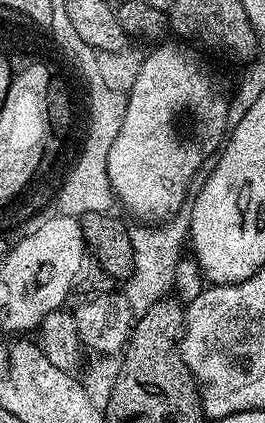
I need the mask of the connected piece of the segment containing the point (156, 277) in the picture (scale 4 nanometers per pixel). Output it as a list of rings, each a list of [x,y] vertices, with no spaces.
[[[176,214],[166,222],[154,226],[135,226],[131,228],[133,242],[133,274],[125,281],[125,295],[132,313],[136,317],[144,316],[158,300],[164,299],[175,280],[175,267],[179,264],[179,255],[188,243],[191,235],[191,218],[187,214]]]

